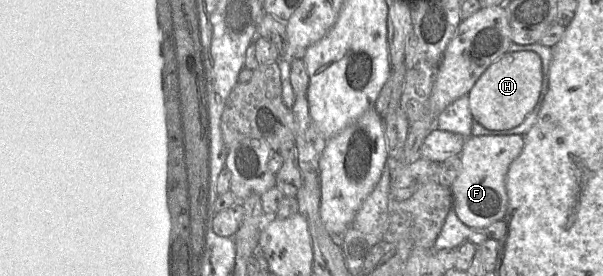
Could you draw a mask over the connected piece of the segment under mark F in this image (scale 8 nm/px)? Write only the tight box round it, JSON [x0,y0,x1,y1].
[450,134,525,228]

